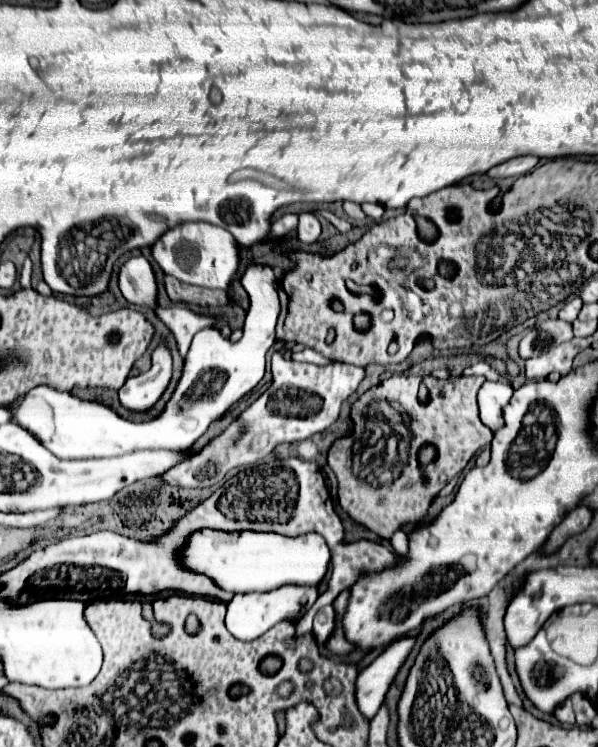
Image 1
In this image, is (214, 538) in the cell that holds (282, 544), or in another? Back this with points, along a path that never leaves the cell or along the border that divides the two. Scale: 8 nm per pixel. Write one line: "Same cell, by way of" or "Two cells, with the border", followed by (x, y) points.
Same cell, by way of (216, 542)

